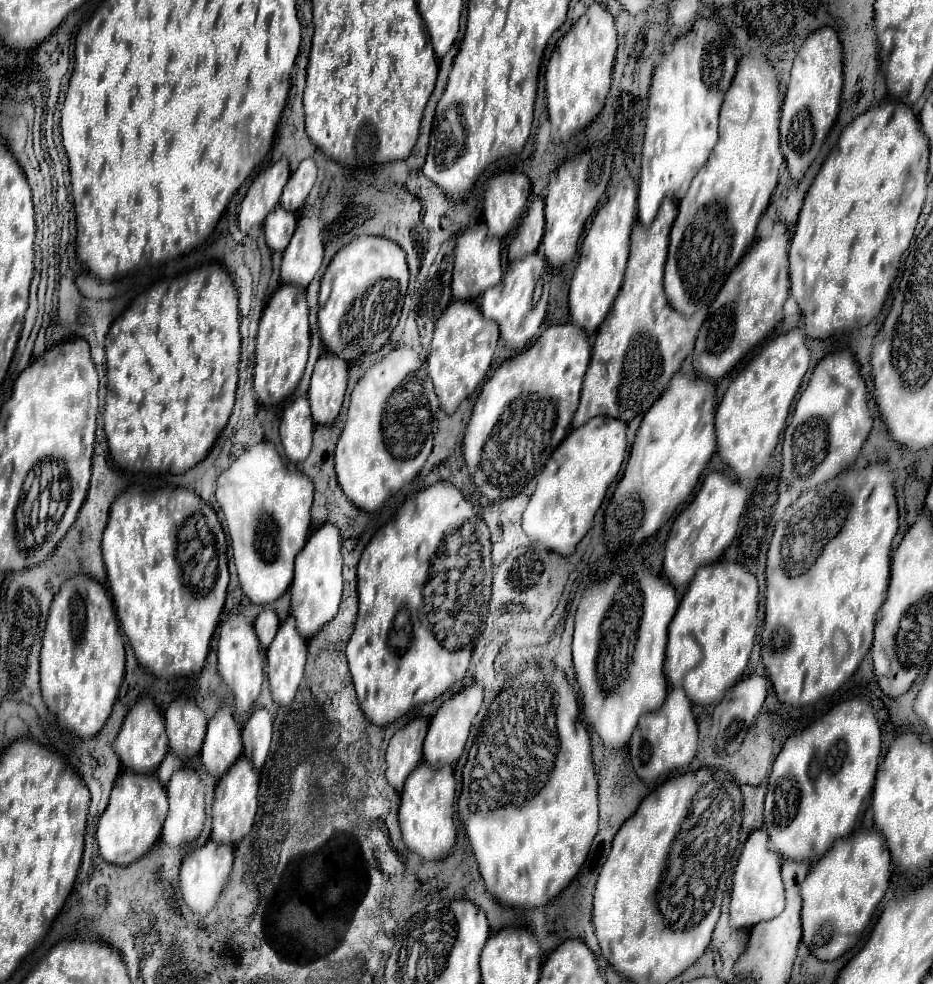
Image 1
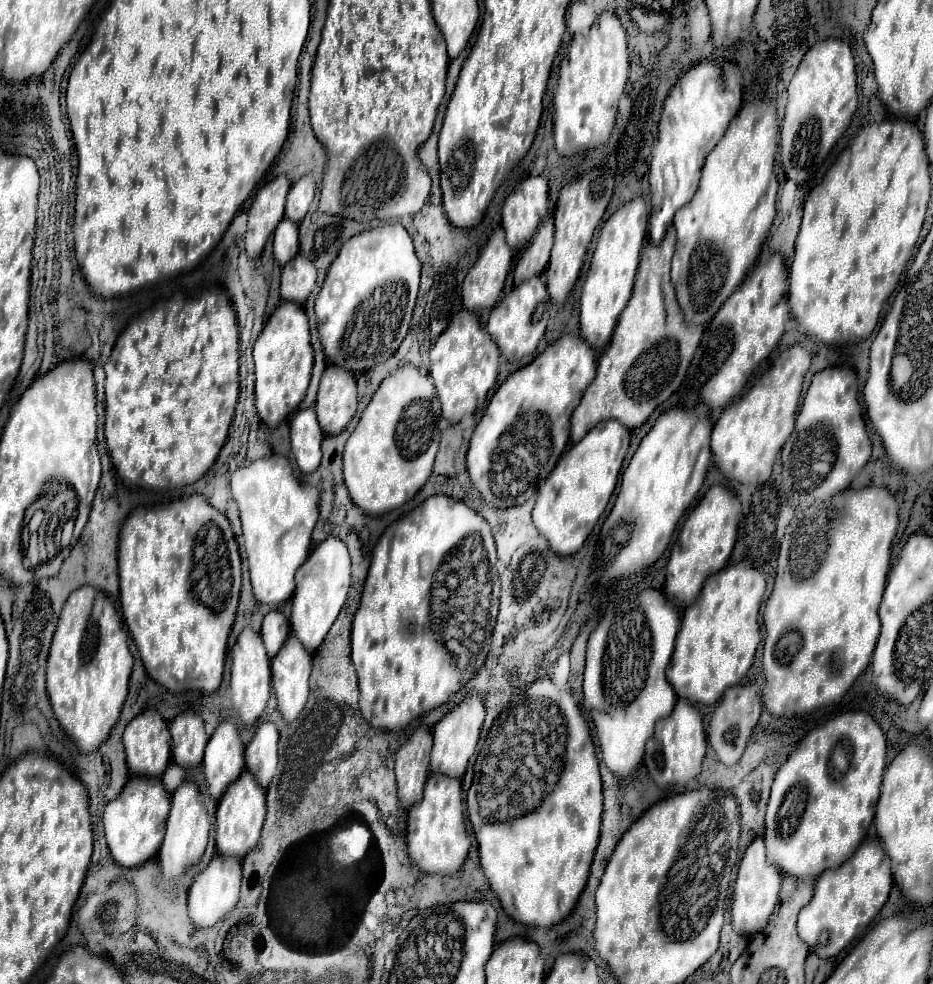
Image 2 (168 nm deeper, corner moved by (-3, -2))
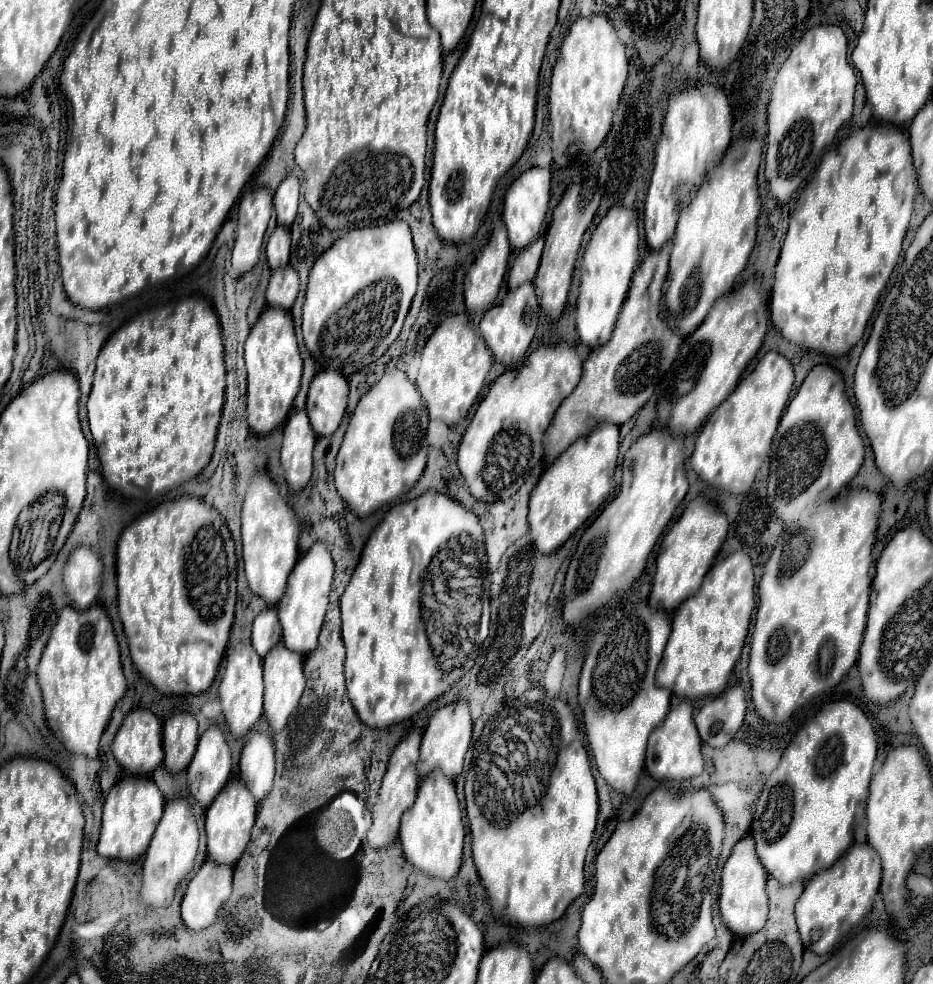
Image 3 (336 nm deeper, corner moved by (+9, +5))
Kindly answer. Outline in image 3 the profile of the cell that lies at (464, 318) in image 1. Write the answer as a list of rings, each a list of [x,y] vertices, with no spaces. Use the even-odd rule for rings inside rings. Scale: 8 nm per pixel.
[[[452,315],[444,319],[422,349],[422,363],[416,379],[416,387],[422,393],[430,419],[442,419],[448,425],[456,425],[464,419],[470,407],[478,401],[490,367],[492,351],[484,345],[484,339],[478,337],[470,319],[466,315]]]

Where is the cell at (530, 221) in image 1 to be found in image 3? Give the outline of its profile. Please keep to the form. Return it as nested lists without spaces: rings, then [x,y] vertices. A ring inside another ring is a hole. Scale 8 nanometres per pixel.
[[[540,235],[528,249],[524,249],[512,263],[512,269],[508,273],[508,287],[516,289],[522,283],[530,283],[536,277],[536,271],[540,267],[540,257],[542,257],[542,247],[544,247],[544,237]]]

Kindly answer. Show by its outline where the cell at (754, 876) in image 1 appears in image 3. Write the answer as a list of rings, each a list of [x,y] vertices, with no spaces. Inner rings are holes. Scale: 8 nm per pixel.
[[[746,835],[744,839],[740,839],[734,845],[730,857],[726,859],[726,863],[722,867],[722,887],[720,887],[718,905],[720,905],[722,921],[734,935],[746,937],[764,927],[766,917],[768,917],[768,895],[764,891],[766,881],[768,881],[768,873],[760,865],[760,859],[756,857],[752,837]]]

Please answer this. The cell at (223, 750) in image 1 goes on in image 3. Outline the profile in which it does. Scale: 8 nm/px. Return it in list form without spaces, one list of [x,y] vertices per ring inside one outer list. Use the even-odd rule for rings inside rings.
[[[212,725],[198,743],[192,763],[188,765],[188,789],[200,807],[210,807],[214,797],[226,785],[232,771],[230,747],[220,727]]]

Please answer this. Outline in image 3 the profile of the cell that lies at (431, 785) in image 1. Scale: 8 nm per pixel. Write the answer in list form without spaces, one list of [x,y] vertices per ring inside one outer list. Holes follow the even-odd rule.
[[[438,769],[436,773],[430,773],[426,779],[422,779],[416,803],[408,811],[404,811],[400,825],[400,843],[406,859],[426,875],[446,881],[458,875],[464,847],[462,811],[454,781],[444,777],[444,773],[440,773]]]

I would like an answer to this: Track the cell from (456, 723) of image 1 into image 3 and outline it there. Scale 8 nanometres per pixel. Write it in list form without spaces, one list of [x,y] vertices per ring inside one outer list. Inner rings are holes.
[[[456,701],[456,703],[440,707],[430,717],[430,723],[428,723],[428,727],[424,731],[424,737],[422,737],[420,761],[418,761],[420,777],[426,777],[430,771],[440,769],[446,777],[456,779],[462,773],[464,755],[470,747],[470,739],[472,739],[472,717],[470,717],[470,711],[468,711],[468,703],[466,701]]]

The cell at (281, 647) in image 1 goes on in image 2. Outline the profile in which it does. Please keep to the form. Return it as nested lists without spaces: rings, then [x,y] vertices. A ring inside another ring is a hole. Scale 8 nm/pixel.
[[[290,634],[280,652],[272,658],[272,688],[278,710],[286,722],[296,720],[308,700],[310,670],[312,654]]]

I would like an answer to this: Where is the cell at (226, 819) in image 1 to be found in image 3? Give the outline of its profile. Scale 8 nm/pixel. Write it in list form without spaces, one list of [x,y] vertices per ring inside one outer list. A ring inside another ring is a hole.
[[[230,781],[220,791],[220,797],[216,797],[216,801],[206,811],[208,859],[212,859],[220,865],[236,865],[236,861],[242,857],[242,853],[250,841],[250,831],[252,831],[252,825],[256,819],[256,809],[258,809],[258,805],[242,781]]]

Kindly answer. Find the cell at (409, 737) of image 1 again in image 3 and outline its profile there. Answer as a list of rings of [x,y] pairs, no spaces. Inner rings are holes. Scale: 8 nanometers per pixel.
[[[412,731],[408,737],[404,737],[396,749],[392,751],[392,757],[388,761],[388,771],[384,775],[382,787],[378,791],[378,797],[372,805],[372,815],[374,815],[374,823],[368,829],[368,843],[374,849],[382,849],[388,847],[390,843],[394,843],[394,839],[398,837],[398,829],[400,829],[400,817],[402,813],[414,805],[416,801],[416,791],[418,791],[418,773],[416,773],[416,763],[418,763],[418,749],[420,749],[420,741],[422,741],[422,731]]]

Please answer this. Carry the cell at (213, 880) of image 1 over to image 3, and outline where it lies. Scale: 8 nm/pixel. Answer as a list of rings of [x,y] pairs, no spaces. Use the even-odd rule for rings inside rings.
[[[214,861],[200,867],[182,899],[182,921],[188,929],[204,931],[218,919],[232,893],[232,873],[230,865],[216,865]]]

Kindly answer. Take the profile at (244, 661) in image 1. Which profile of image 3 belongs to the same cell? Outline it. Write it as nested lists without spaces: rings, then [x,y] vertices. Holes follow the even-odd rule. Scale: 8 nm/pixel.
[[[238,645],[232,653],[226,655],[226,669],[220,681],[220,701],[222,711],[228,723],[232,737],[244,737],[256,721],[262,717],[262,699],[264,699],[264,683],[262,683],[262,659],[256,655],[252,645]]]

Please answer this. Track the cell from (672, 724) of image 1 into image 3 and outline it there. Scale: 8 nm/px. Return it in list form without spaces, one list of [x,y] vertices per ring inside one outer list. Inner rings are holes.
[[[682,701],[678,705],[672,705],[664,725],[660,725],[660,729],[656,729],[656,733],[652,733],[652,737],[648,741],[646,771],[654,779],[660,779],[660,781],[664,781],[664,779],[676,779],[676,781],[692,779],[704,771],[704,759],[700,753],[700,745],[702,745],[702,741],[698,737],[696,725],[694,725],[690,703]]]

